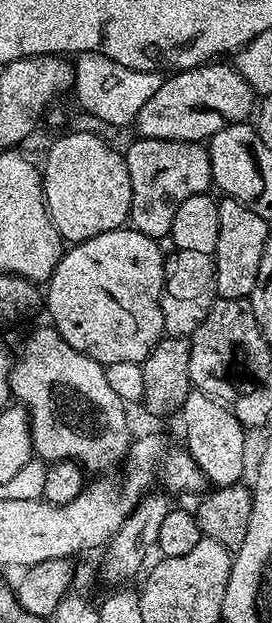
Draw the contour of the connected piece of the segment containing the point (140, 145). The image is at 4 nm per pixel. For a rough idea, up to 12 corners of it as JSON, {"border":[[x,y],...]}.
{"border":[[136,138],[123,153],[131,227],[167,237],[213,187],[207,147]]}

